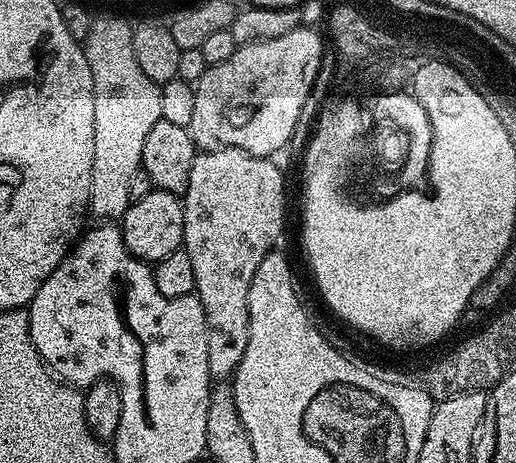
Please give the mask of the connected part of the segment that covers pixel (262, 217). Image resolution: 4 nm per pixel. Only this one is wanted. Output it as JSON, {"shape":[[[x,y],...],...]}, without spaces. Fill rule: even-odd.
{"shape":[[[219,148],[213,152],[201,151],[193,158],[189,186],[184,191],[184,242],[182,250],[190,254],[194,269],[194,295],[202,302],[206,314],[206,358],[208,374],[213,381],[224,382],[236,375],[238,362],[246,354],[248,337],[248,295],[250,278],[258,270],[262,258],[277,247],[276,239],[284,228],[284,176],[271,159],[252,156],[241,148]]]}

